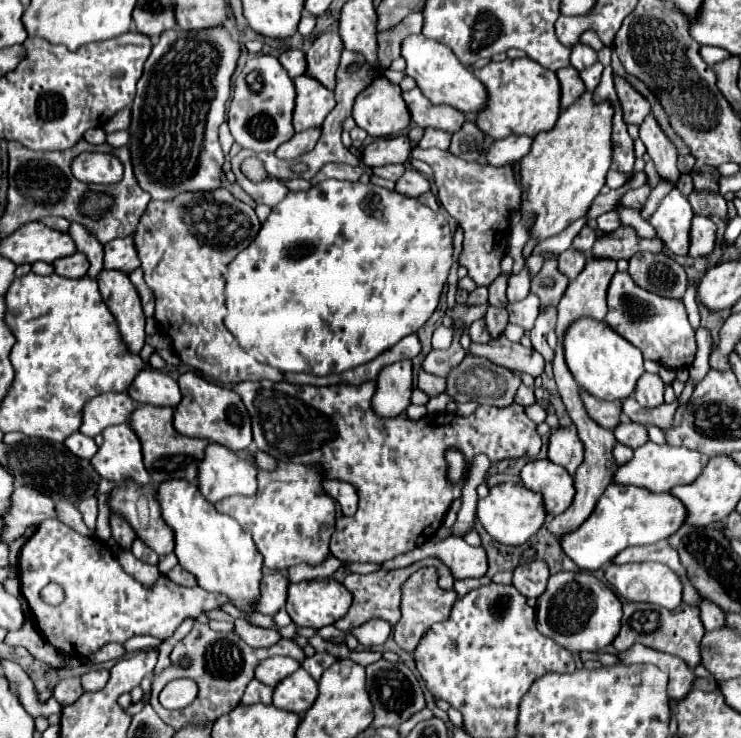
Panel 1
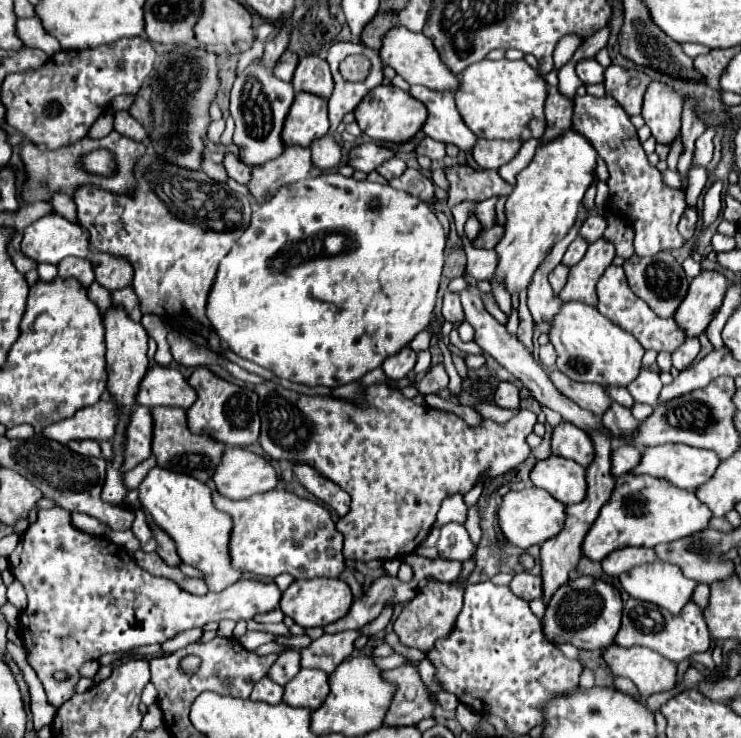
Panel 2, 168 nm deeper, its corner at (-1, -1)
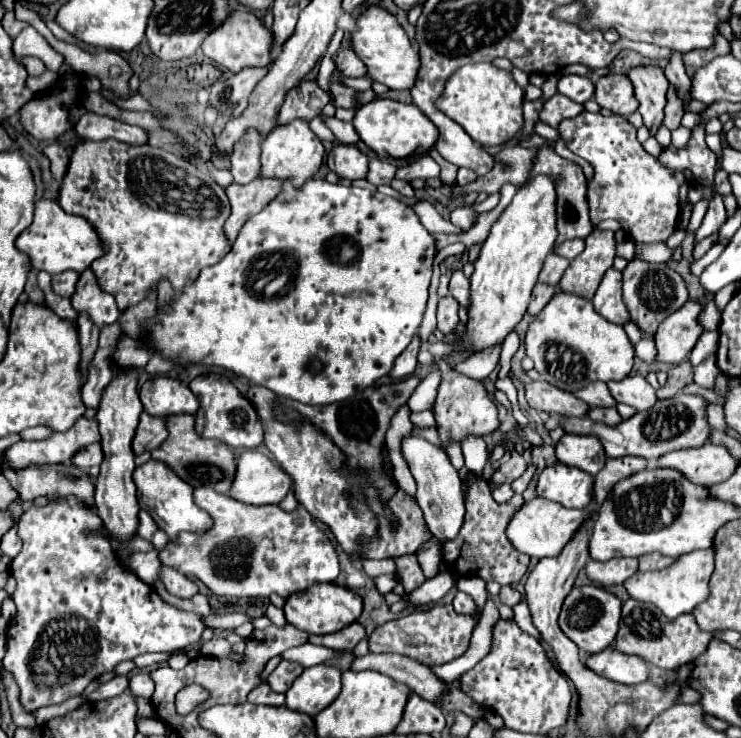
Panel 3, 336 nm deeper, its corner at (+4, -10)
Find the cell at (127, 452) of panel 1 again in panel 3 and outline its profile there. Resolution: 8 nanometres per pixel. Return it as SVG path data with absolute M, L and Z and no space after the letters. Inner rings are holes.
M143 412L137 434L133 438L133 452L141 454L145 450L153 450L153 448L161 446L167 440L167 436L169 436L169 432L167 432L165 418L155 418L155 416L149 416L147 412Z

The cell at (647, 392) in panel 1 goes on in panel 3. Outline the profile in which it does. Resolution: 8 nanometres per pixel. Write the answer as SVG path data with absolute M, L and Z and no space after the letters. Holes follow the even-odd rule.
M627 376L619 382L607 382L607 386L617 402L629 404L635 410L649 410L657 402L655 388L643 376Z

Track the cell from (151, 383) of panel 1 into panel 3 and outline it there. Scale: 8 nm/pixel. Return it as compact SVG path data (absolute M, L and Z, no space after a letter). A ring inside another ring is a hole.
M155 376L141 386L141 402L151 416L173 416L173 414L195 414L199 410L197 396L189 386L169 376Z

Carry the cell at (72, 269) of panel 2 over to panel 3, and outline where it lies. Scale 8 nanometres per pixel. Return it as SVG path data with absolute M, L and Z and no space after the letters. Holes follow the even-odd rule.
M71 270L65 272L65 274L57 274L57 276L53 276L53 280L51 280L51 288L53 288L55 294L69 298L69 296L73 294L73 290L75 290L77 278L79 278L79 274L73 274Z

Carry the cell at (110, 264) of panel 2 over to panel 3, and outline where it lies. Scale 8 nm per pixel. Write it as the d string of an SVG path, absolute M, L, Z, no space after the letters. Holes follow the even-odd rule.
M85 270L85 274L81 274L81 278L77 282L77 288L75 288L75 294L71 296L71 306L77 312L87 314L89 320L97 328L111 326L119 318L115 298L111 294L105 294L97 286L97 280L93 278L91 270Z

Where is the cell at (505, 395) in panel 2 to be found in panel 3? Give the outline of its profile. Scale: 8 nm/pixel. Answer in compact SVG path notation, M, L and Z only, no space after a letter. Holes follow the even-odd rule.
M435 358L435 364L439 366L443 380L439 386L437 402L435 402L435 422L437 422L437 432L441 440L441 448L445 448L449 442L463 442L467 436L489 436L499 428L499 418L497 418L497 406L485 392L485 386L481 380L467 378L459 372L453 372L449 364L441 358Z

